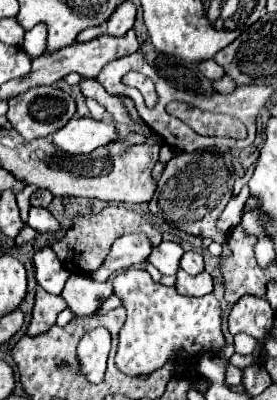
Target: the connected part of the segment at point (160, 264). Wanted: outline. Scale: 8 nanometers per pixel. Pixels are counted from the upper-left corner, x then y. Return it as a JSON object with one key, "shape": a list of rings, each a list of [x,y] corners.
{"shape":[[[161,242],[153,248],[153,254],[149,256],[149,262],[165,276],[175,276],[179,270],[179,262],[185,250],[177,242]]]}

